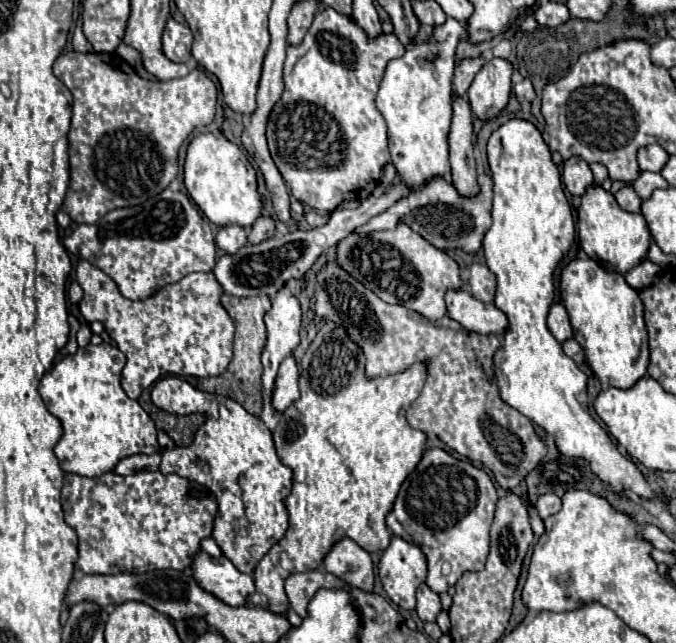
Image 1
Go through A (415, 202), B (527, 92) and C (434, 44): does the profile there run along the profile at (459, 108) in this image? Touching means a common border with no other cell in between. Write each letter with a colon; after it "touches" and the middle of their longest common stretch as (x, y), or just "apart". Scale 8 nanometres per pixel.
A: touches (464, 194)
B: apart
C: touches (448, 136)

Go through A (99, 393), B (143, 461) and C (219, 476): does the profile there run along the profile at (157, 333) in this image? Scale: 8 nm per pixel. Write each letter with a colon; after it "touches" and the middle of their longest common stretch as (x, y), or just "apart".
A: touches (121, 373)
B: apart
C: touches (168, 376)

